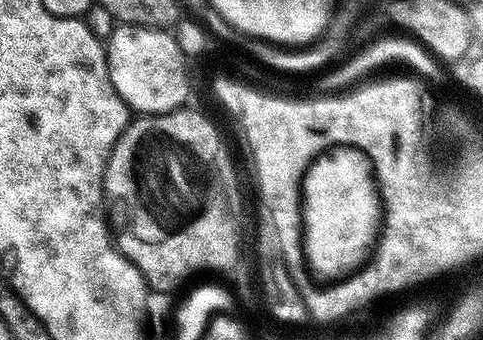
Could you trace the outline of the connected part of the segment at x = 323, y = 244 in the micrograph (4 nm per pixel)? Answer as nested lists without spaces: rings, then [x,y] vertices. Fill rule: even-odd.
[[[341,150],[337,153],[323,156],[317,162],[308,166],[302,182],[302,255],[310,255],[306,262],[309,270],[314,263],[328,263],[330,267],[319,269],[322,279],[327,273],[334,273],[341,279],[352,276],[352,273],[366,261],[366,251],[369,244],[377,236],[380,219],[380,203],[377,181],[368,171],[368,161],[352,150]],[[314,249],[320,249],[320,257],[314,259]]]

